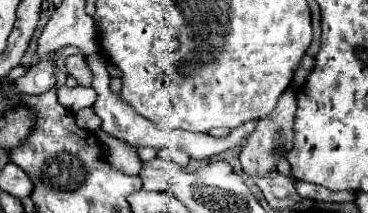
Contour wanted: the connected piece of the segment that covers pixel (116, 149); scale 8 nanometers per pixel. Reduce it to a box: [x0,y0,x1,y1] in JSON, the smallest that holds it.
[96,130,142,174]

